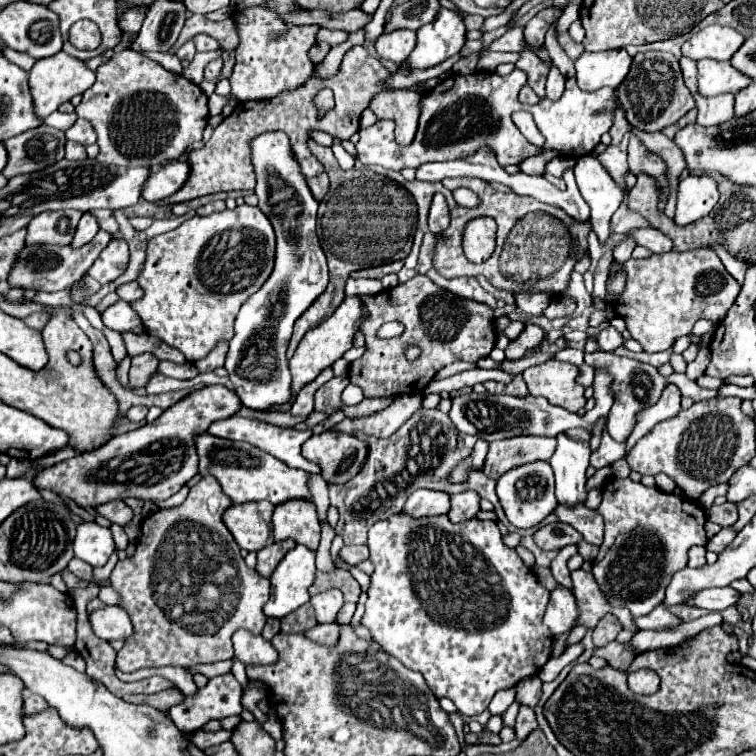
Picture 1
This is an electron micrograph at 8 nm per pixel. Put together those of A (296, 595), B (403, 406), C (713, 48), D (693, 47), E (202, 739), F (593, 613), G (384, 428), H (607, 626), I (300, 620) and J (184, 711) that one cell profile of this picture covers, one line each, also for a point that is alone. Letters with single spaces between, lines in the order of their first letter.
A
B G
C D
E
F
H
I
J

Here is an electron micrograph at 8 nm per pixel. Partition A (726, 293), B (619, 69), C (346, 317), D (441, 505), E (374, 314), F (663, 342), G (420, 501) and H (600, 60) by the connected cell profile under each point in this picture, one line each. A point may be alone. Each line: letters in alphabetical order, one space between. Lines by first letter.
A F
B H
C
D G
E

